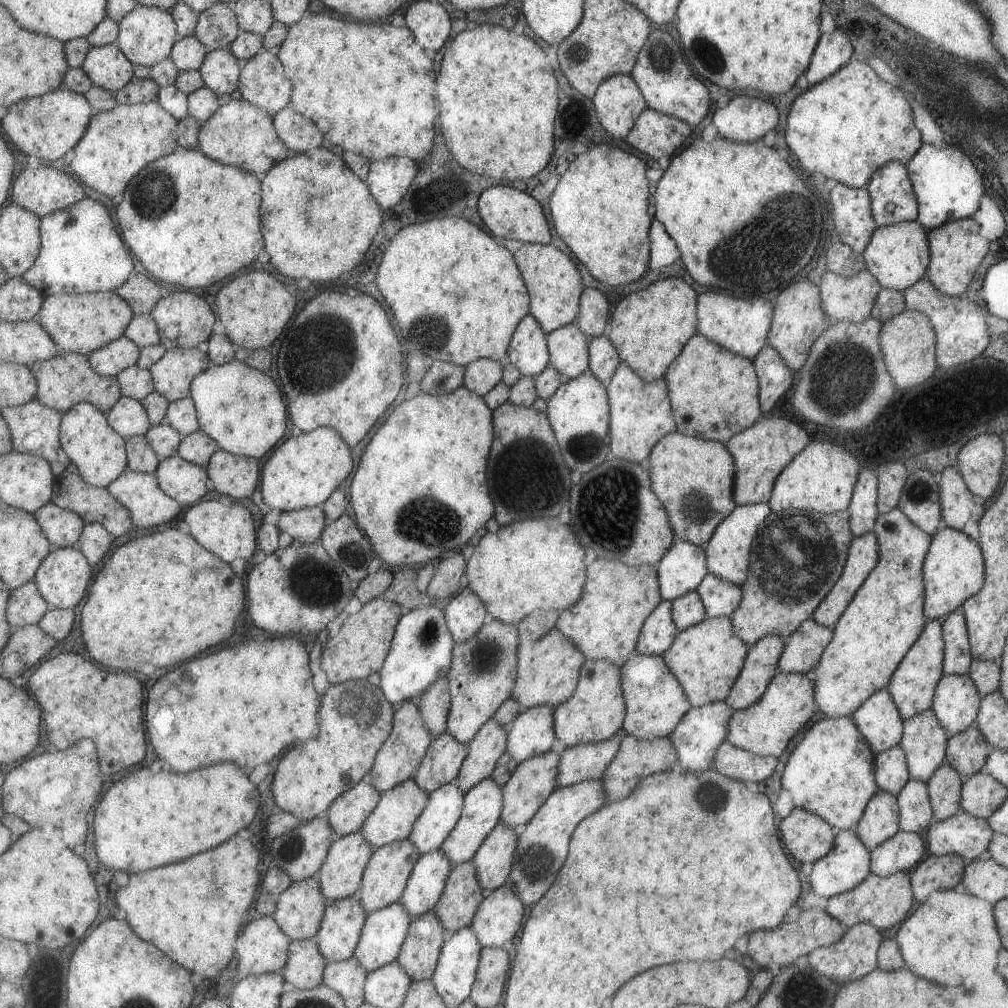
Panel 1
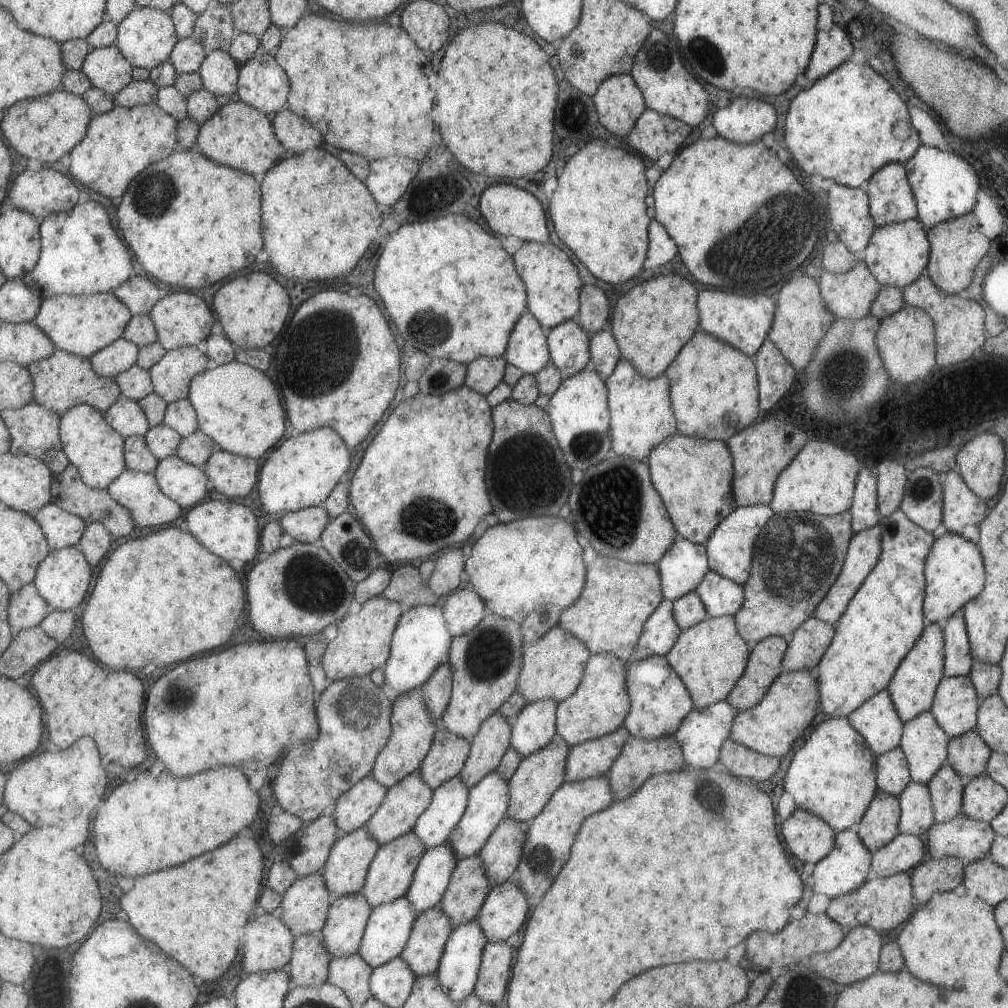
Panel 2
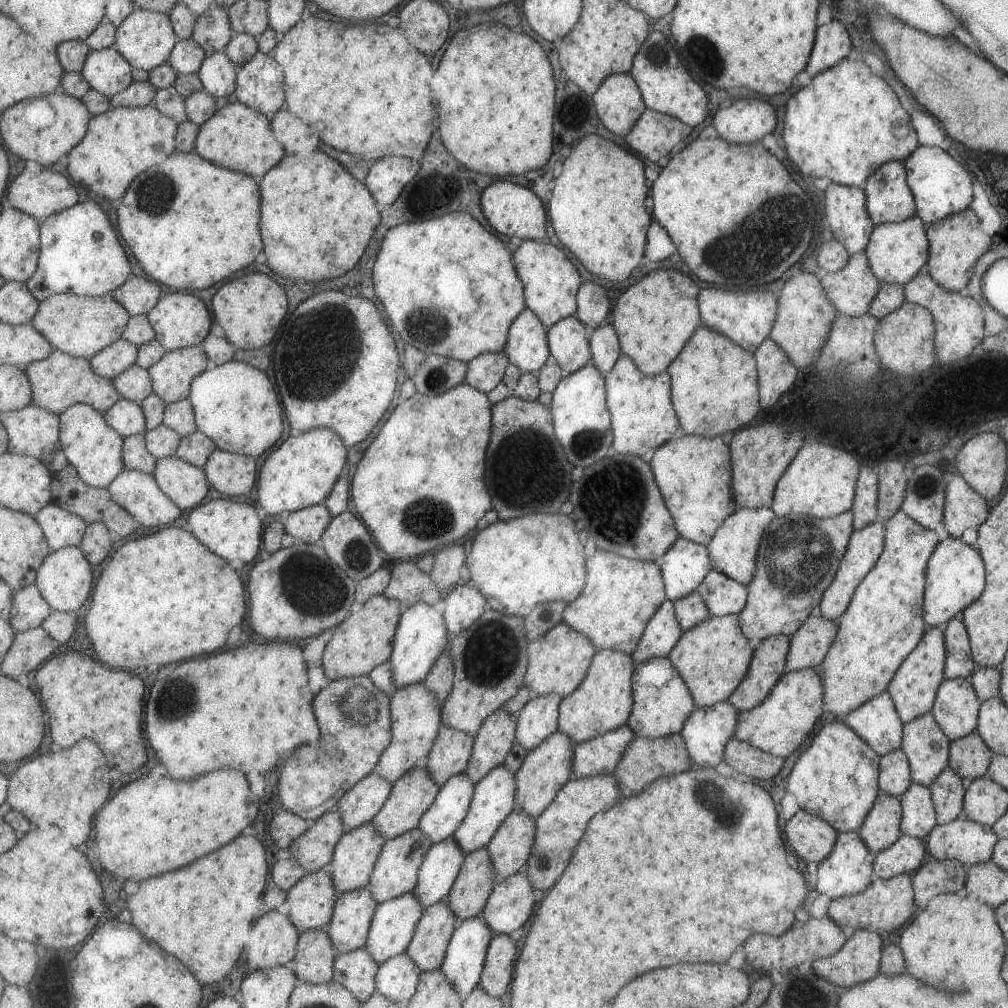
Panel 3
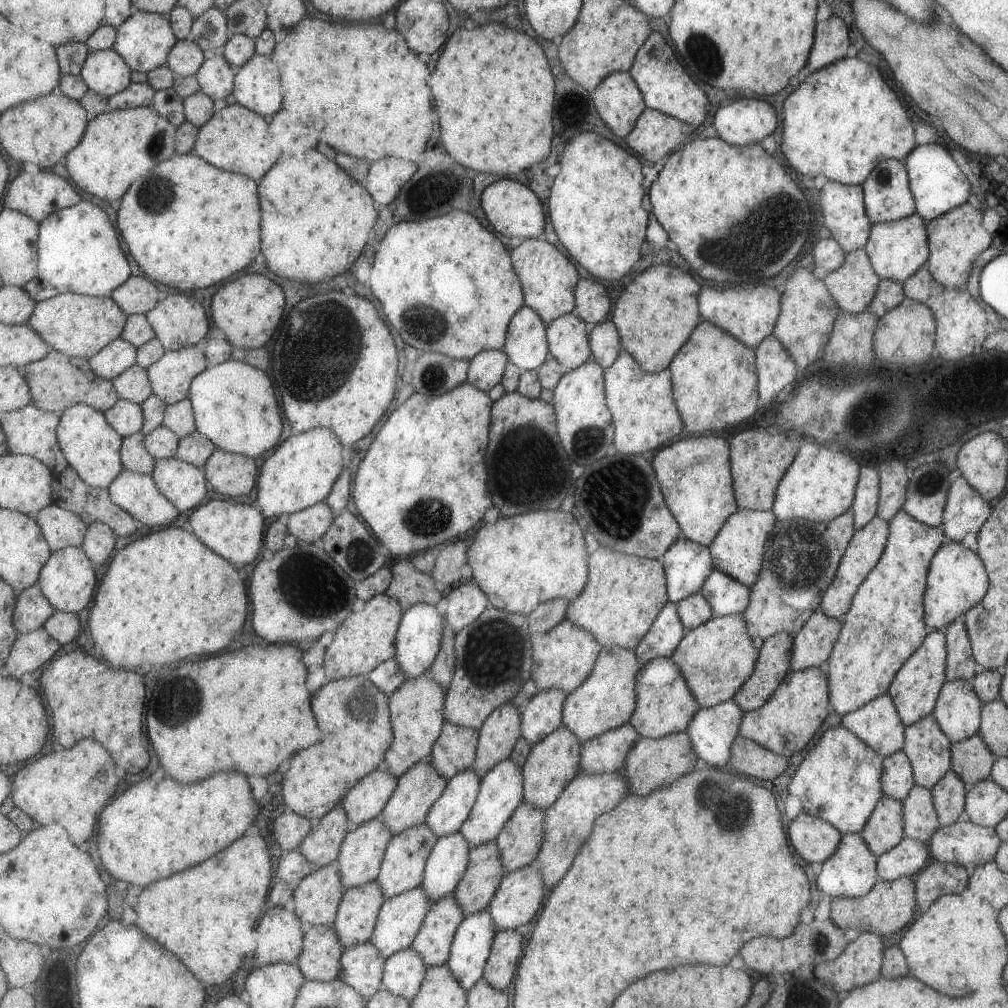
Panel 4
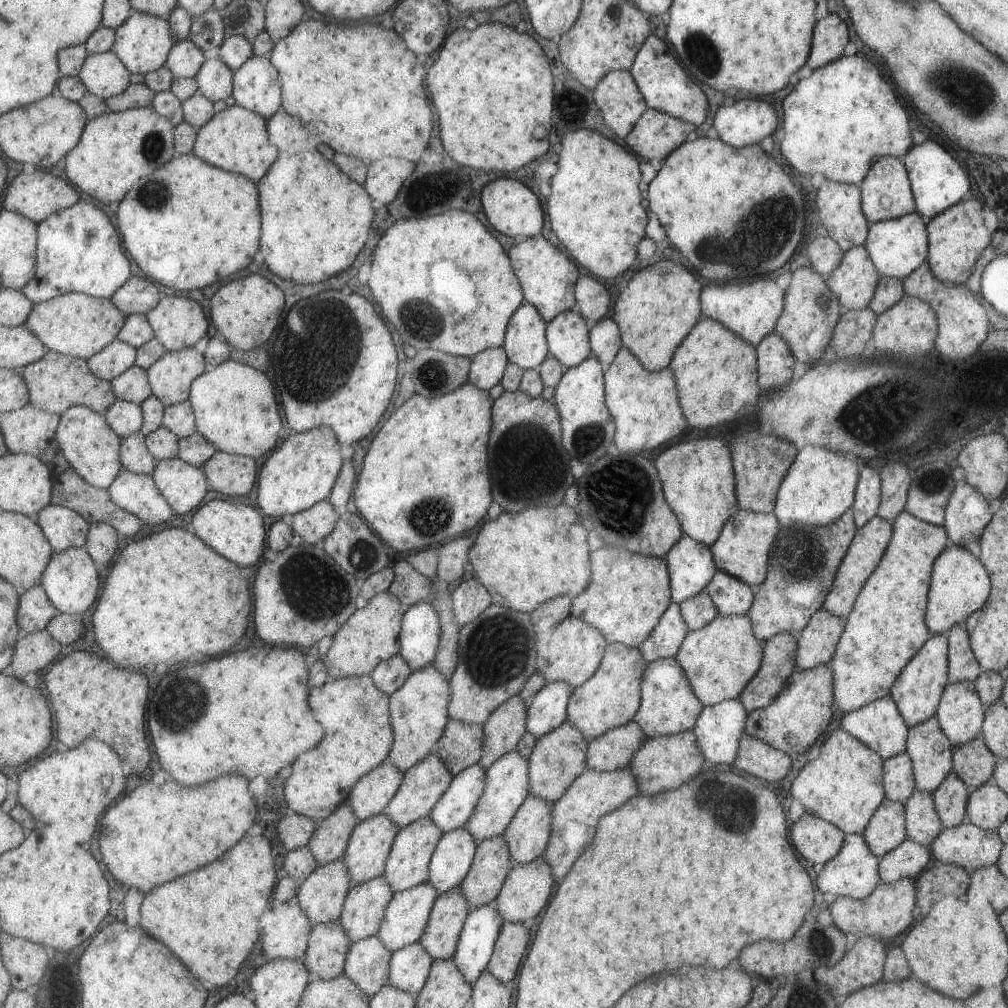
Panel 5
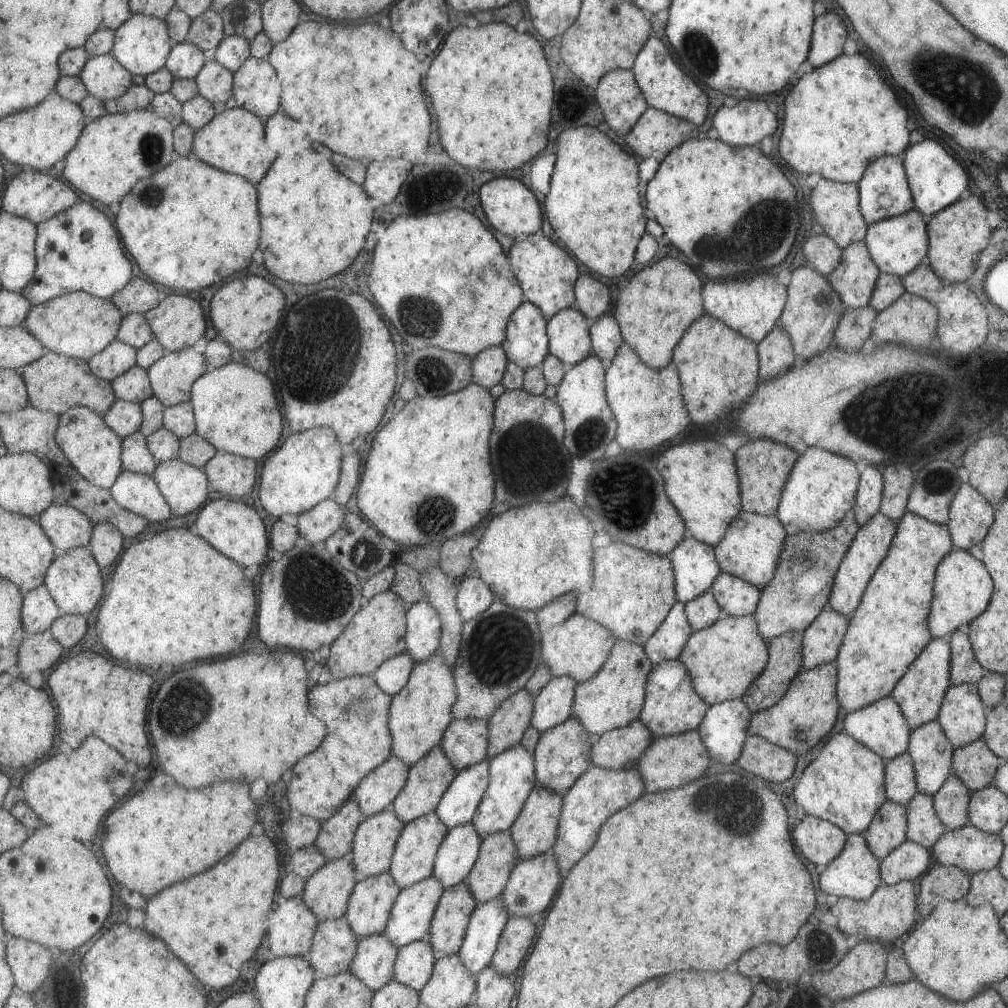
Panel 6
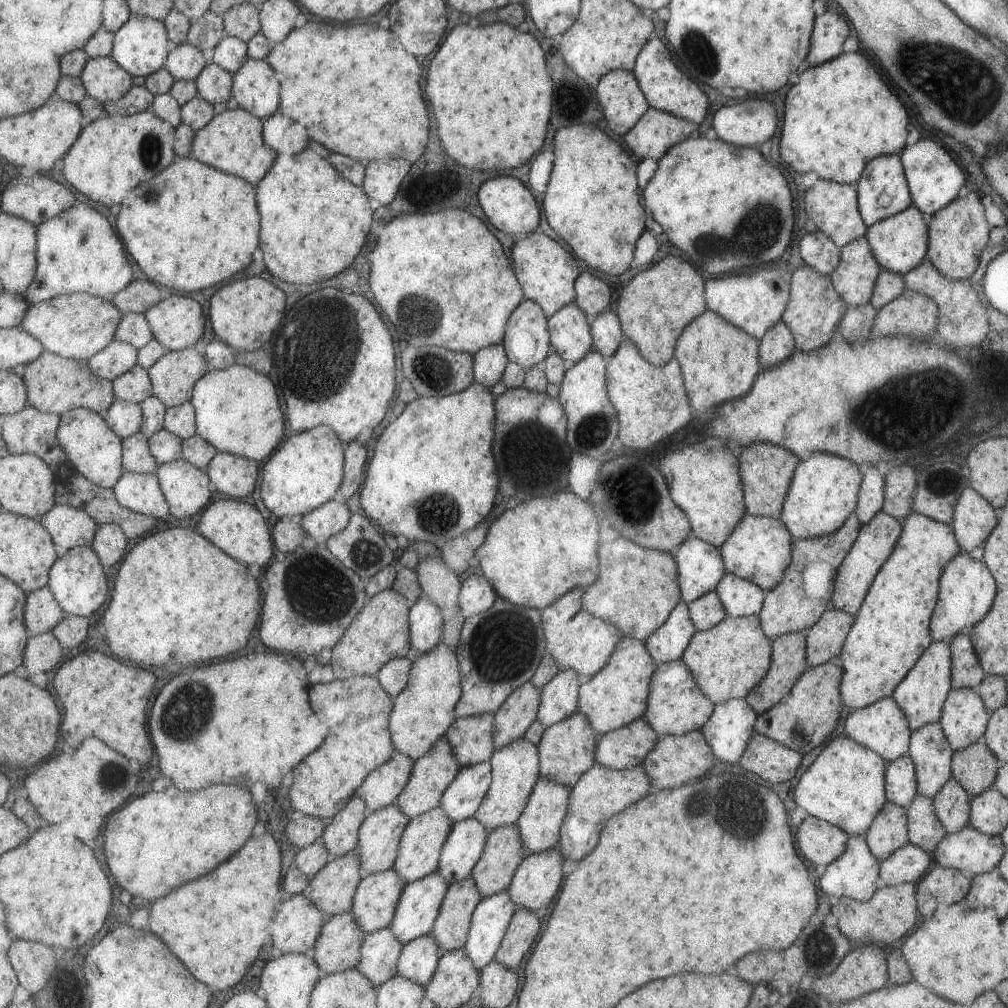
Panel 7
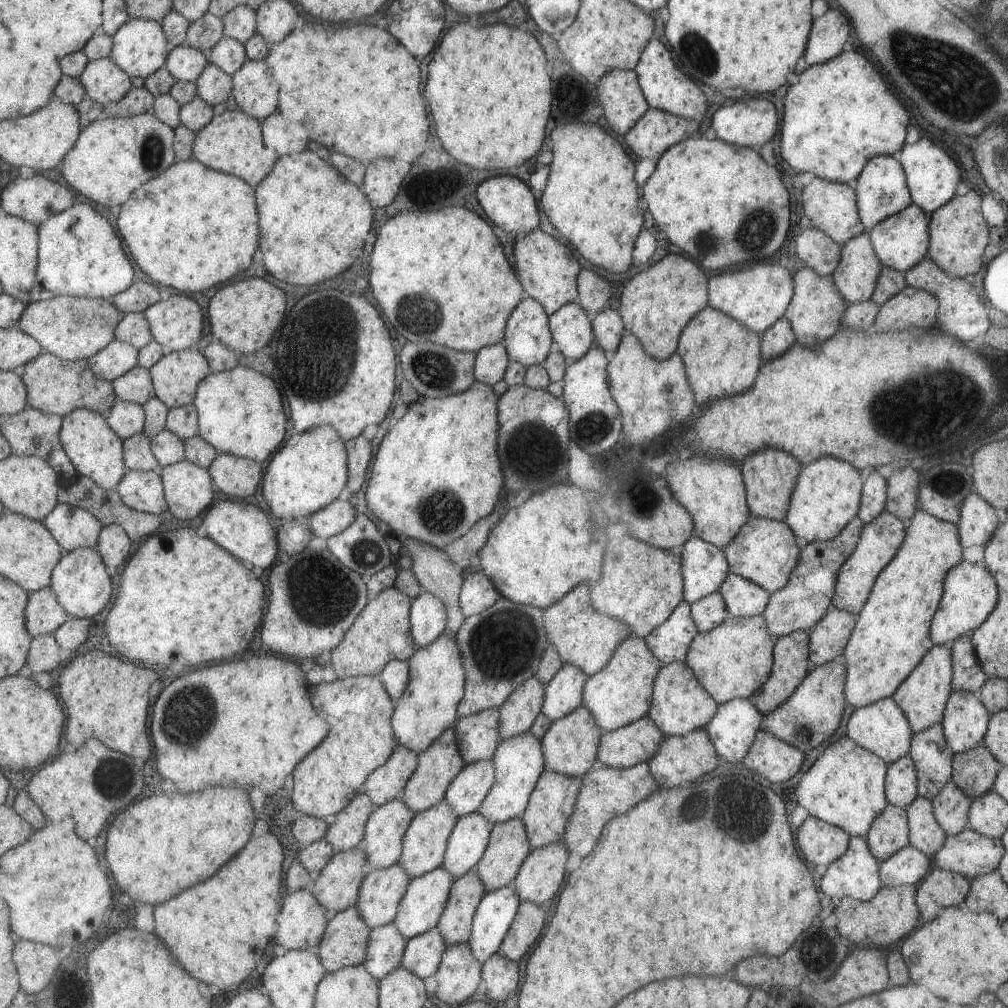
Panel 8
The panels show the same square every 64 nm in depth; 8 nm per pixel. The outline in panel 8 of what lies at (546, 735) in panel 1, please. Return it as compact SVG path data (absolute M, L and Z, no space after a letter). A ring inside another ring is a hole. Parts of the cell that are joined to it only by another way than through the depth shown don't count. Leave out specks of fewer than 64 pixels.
M567 663L546 686L542 712L551 720L563 718L582 704L582 690L588 676L578 666Z

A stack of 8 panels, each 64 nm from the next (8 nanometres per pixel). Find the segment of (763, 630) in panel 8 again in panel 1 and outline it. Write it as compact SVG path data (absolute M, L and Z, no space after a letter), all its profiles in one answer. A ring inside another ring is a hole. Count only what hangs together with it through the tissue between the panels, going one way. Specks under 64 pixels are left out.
M706 617L678 631L662 657L671 674L679 681L690 705L700 707L725 700L743 668L746 652L745 643L734 633L729 617Z

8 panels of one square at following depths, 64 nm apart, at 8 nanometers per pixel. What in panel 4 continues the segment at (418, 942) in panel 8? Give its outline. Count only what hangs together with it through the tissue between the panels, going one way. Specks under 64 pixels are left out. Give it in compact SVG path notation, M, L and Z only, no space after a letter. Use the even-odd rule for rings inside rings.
M406 948L387 959L382 988L412 1001L422 989L428 970L429 966L418 950Z

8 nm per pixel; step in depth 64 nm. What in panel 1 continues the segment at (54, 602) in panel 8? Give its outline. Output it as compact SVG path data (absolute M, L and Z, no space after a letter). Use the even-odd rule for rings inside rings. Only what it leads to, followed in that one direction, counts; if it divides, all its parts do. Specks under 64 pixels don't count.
M31 581L11 590L10 605L7 609L8 621L14 629L39 625L51 609L51 604L40 593L37 583Z

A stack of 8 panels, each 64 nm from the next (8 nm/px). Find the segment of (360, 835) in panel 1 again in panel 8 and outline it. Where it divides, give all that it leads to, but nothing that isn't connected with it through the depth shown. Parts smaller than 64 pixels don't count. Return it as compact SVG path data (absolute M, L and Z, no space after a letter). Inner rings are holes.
M401 796L375 808L367 823L363 843L370 869L387 868L402 860L406 832L415 815Z

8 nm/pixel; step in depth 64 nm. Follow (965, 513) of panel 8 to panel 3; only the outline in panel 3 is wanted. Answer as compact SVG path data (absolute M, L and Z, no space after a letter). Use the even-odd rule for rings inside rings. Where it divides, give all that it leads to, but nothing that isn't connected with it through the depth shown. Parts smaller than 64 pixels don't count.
M959 473L945 486L942 522L949 537L960 538L965 528L976 528L990 511L987 501L979 496Z

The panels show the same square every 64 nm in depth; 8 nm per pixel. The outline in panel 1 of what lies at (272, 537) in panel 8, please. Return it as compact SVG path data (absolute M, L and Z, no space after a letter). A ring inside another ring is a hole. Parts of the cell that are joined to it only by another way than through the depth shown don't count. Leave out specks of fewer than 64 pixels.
M217 500L202 501L189 507L183 519L190 533L198 539L207 550L219 555L225 562L231 564L234 560L251 560L258 549L258 532L253 514L240 503L223 505Z

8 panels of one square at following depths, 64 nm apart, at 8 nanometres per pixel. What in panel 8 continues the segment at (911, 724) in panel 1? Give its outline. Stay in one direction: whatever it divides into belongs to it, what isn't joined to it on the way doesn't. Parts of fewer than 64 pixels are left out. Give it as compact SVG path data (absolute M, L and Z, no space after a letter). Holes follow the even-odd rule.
M940 724L912 733L908 755L916 770L919 797L931 800L945 786L951 774L953 753Z

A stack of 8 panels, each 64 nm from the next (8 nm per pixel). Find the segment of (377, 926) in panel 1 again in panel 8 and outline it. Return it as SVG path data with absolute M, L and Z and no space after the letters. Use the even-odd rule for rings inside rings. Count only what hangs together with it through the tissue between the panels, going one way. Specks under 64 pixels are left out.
M439 867L430 873L412 878L410 888L406 896L403 897L399 914L394 920L399 930L409 940L438 926L442 914L450 901L455 881L456 878L445 867Z

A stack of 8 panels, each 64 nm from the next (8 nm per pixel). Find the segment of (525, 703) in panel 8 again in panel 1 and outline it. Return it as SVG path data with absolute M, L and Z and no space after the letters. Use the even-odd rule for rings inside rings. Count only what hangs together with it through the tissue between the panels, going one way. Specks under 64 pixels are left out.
M495 718L487 721L469 743L470 753L462 766L457 784L463 792L493 776L499 758L508 752L508 730Z

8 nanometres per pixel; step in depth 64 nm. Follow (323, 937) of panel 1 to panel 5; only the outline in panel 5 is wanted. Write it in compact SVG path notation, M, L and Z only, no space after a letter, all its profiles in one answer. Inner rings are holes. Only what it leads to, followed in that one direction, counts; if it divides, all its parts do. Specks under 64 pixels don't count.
M381 876L353 886L339 921L354 943L378 934L395 893L391 883Z

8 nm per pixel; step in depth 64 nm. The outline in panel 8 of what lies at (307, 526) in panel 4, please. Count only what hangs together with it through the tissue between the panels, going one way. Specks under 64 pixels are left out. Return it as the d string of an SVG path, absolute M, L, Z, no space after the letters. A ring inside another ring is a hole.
M342 498L332 502L326 509L320 510L309 519L315 536L330 539L345 532L357 520L357 508Z

